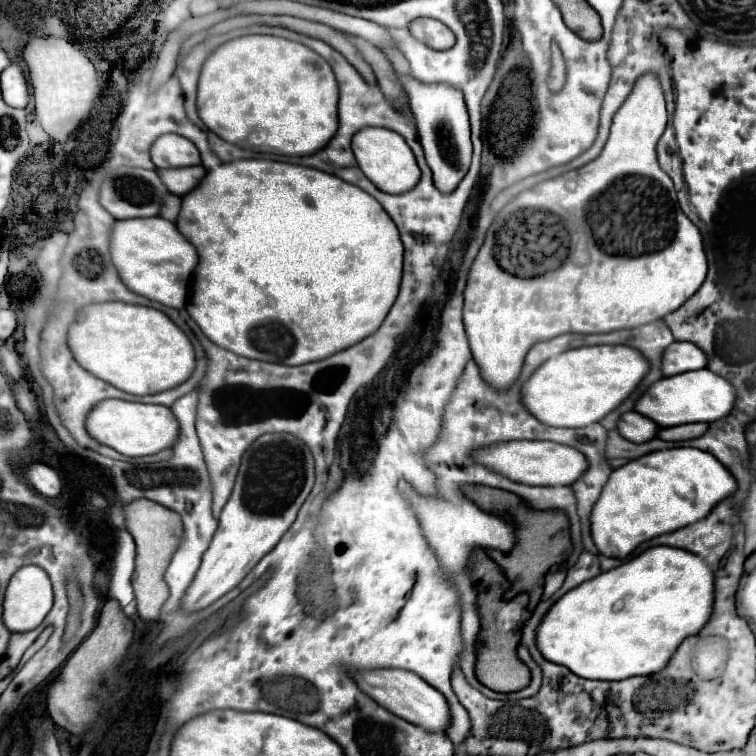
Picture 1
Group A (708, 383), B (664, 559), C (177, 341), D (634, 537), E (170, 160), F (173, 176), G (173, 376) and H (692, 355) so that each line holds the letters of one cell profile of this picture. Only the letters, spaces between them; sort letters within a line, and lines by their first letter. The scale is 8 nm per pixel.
A
B
C G
D
E
F
H

